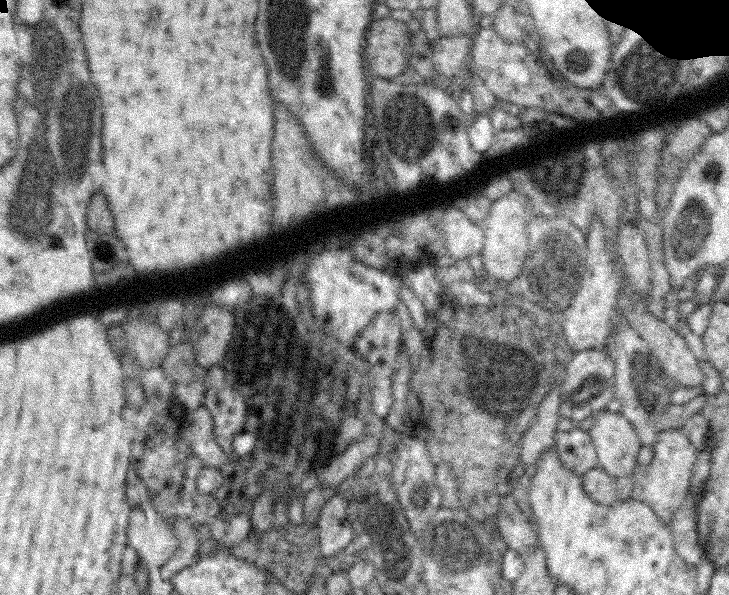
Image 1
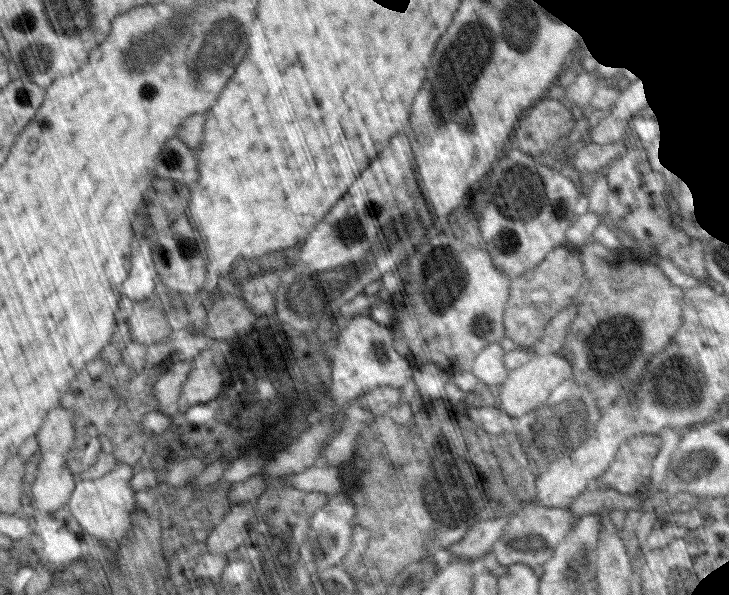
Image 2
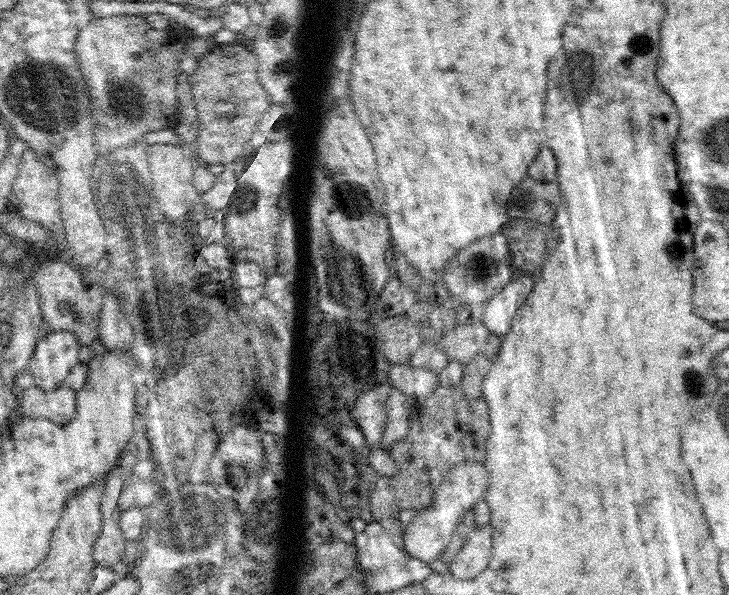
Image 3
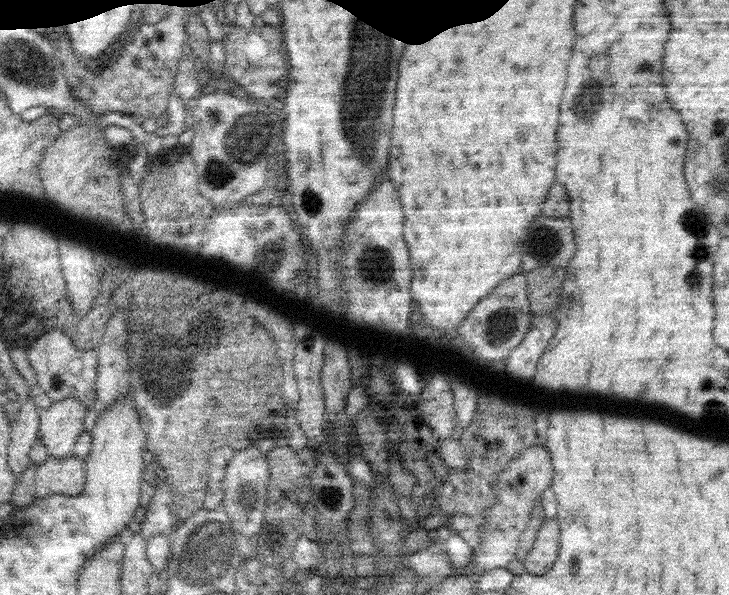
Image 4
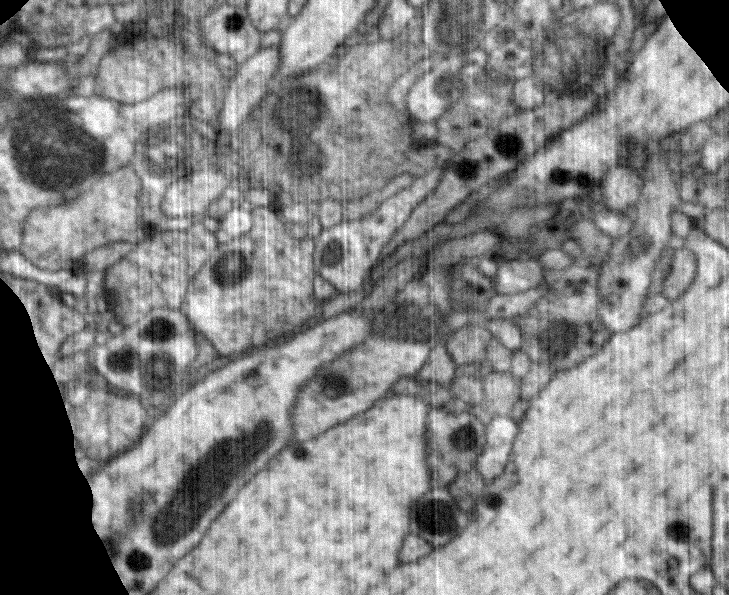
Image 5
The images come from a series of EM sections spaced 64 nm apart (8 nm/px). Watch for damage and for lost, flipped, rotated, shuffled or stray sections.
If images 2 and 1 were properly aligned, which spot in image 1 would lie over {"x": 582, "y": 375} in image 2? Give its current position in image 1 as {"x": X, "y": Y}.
{"x": 544, "y": 197}

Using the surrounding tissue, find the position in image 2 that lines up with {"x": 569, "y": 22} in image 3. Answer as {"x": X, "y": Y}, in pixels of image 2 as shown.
{"x": 260, "y": 0}

